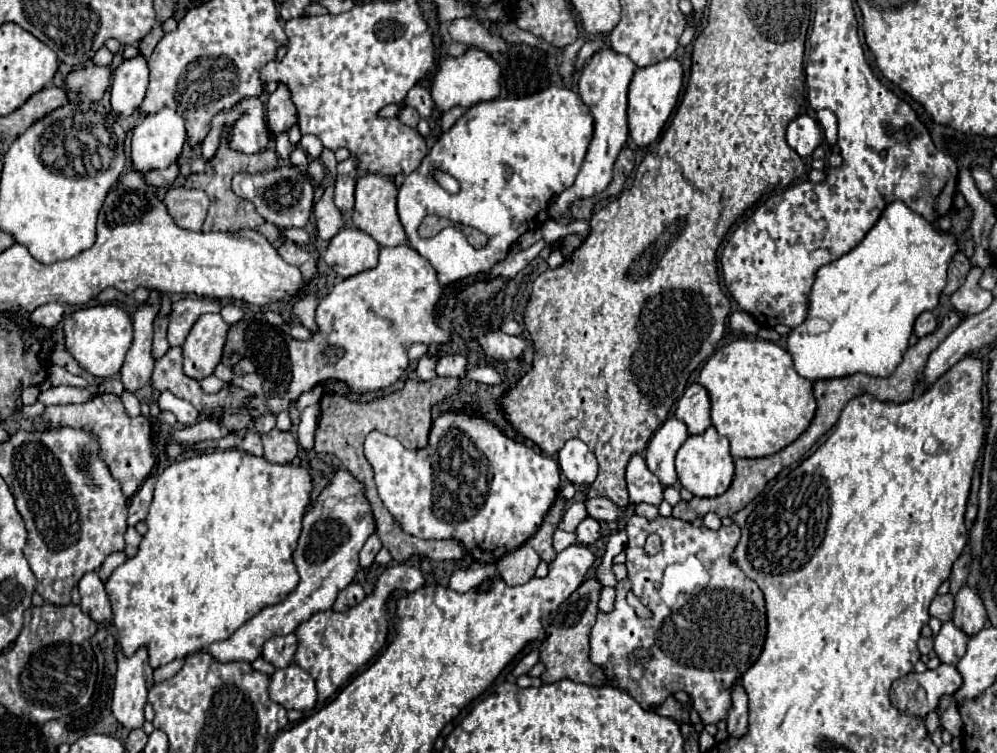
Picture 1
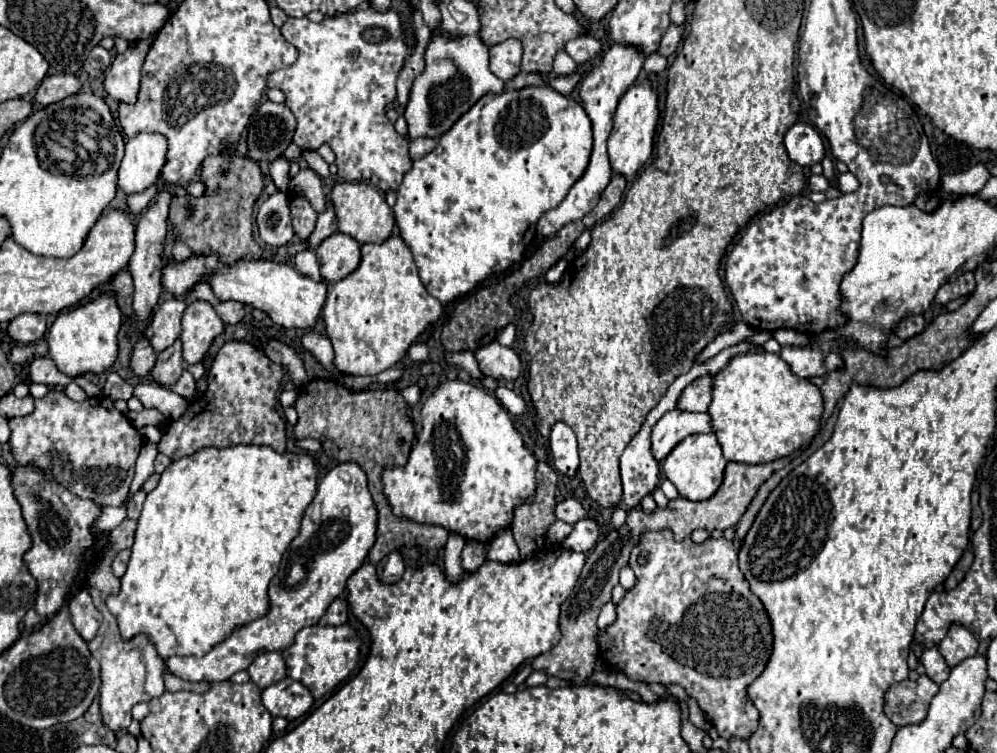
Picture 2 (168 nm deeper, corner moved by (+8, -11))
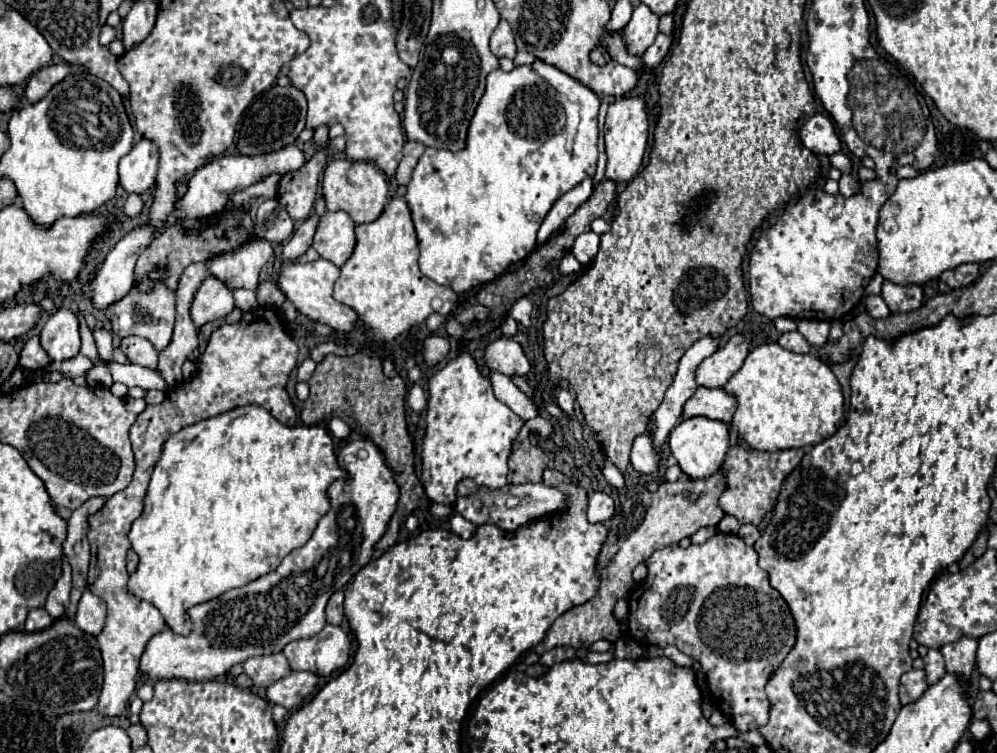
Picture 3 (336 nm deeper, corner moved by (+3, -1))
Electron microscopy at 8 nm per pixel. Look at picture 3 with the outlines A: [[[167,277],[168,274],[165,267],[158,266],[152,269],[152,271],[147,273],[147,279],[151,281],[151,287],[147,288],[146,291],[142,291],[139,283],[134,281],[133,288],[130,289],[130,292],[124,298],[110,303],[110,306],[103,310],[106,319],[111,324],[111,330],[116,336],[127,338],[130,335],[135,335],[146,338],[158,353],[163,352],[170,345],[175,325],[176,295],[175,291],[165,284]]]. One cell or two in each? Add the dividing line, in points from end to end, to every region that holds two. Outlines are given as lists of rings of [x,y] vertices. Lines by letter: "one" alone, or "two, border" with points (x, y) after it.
A: one

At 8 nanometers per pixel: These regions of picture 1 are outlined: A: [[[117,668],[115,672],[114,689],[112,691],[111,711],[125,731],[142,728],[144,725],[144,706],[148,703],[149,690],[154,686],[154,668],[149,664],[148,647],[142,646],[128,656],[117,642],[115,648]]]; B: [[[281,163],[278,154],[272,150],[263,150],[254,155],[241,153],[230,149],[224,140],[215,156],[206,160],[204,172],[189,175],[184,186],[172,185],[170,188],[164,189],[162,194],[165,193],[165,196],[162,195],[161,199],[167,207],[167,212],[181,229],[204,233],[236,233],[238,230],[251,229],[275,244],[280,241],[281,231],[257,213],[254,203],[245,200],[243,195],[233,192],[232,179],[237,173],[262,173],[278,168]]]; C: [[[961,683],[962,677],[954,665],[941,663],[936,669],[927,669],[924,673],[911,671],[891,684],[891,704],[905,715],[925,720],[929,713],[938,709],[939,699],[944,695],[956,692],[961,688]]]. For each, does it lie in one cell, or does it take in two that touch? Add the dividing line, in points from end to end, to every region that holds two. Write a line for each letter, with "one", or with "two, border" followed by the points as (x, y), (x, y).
A: one
B: two, border (184, 187), (201, 189), (209, 199), (206, 217), (201, 225), (202, 231)
C: one

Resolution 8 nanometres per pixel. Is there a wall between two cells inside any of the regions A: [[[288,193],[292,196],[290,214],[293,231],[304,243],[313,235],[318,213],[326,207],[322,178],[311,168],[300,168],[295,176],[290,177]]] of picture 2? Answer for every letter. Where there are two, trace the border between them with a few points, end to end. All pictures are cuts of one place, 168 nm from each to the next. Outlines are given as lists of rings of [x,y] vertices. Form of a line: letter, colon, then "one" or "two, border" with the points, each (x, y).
A: two, border (292, 196), (300, 194), (317, 213)

